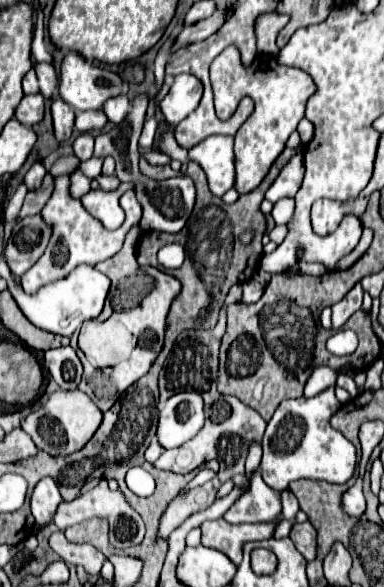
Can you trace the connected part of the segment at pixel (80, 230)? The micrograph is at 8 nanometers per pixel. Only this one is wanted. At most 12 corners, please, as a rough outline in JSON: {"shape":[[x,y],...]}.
{"shape":[[68,176],[42,210],[54,228],[44,256],[22,276],[26,294],[120,252],[142,220],[132,190],[126,220],[108,232],[68,194]]}

